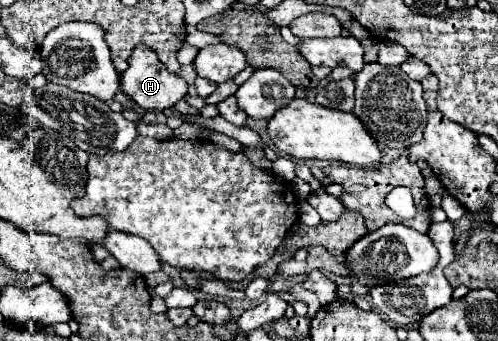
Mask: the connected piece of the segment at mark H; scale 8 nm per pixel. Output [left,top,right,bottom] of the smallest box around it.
[121,45,187,111]

